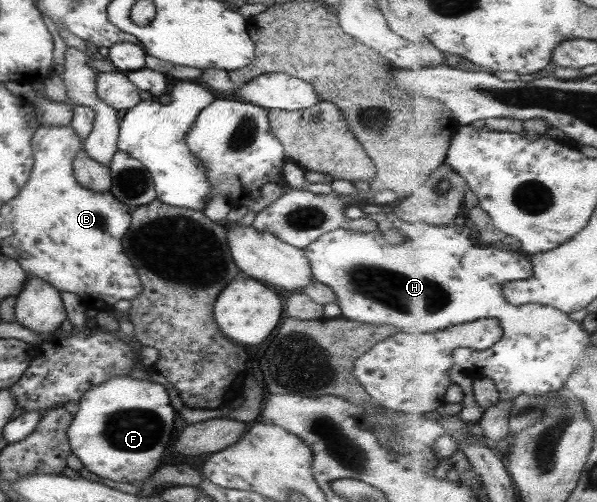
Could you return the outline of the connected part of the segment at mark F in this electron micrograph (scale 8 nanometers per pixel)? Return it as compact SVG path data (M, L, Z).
M115 376L86 390L77 405L78 410L72 416L70 427L66 429L67 439L71 454L84 464L88 472L108 480L134 484L136 481L143 481L162 465L160 456L175 437L174 415L177 413L170 407L168 394L163 386L144 382L140 378Z

